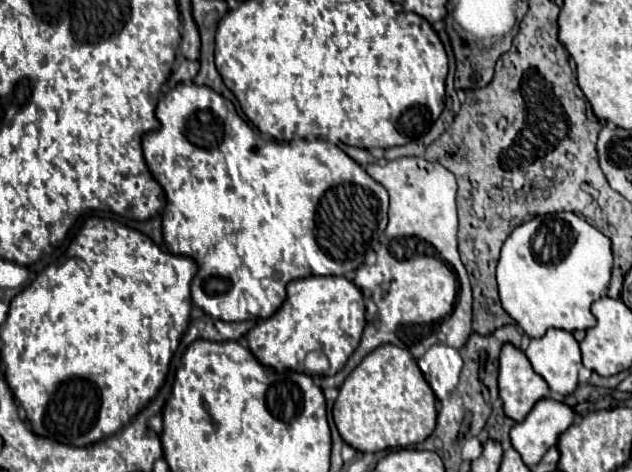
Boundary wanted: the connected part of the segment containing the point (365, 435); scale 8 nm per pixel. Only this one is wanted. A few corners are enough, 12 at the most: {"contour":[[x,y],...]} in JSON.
{"contour":[[381,345],[345,379],[333,421],[361,453],[435,429],[407,349]]}

